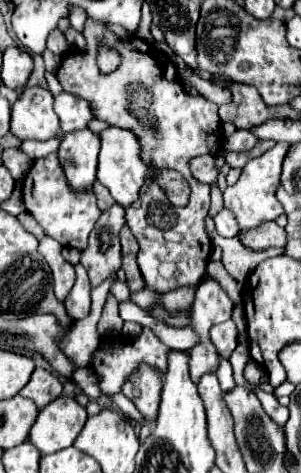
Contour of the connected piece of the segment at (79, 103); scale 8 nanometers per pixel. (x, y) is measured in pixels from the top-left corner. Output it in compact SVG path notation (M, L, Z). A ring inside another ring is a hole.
M60 92L54 98L54 112L60 118L62 132L74 132L84 130L86 124L92 120L90 104L84 98L76 98L68 92Z

